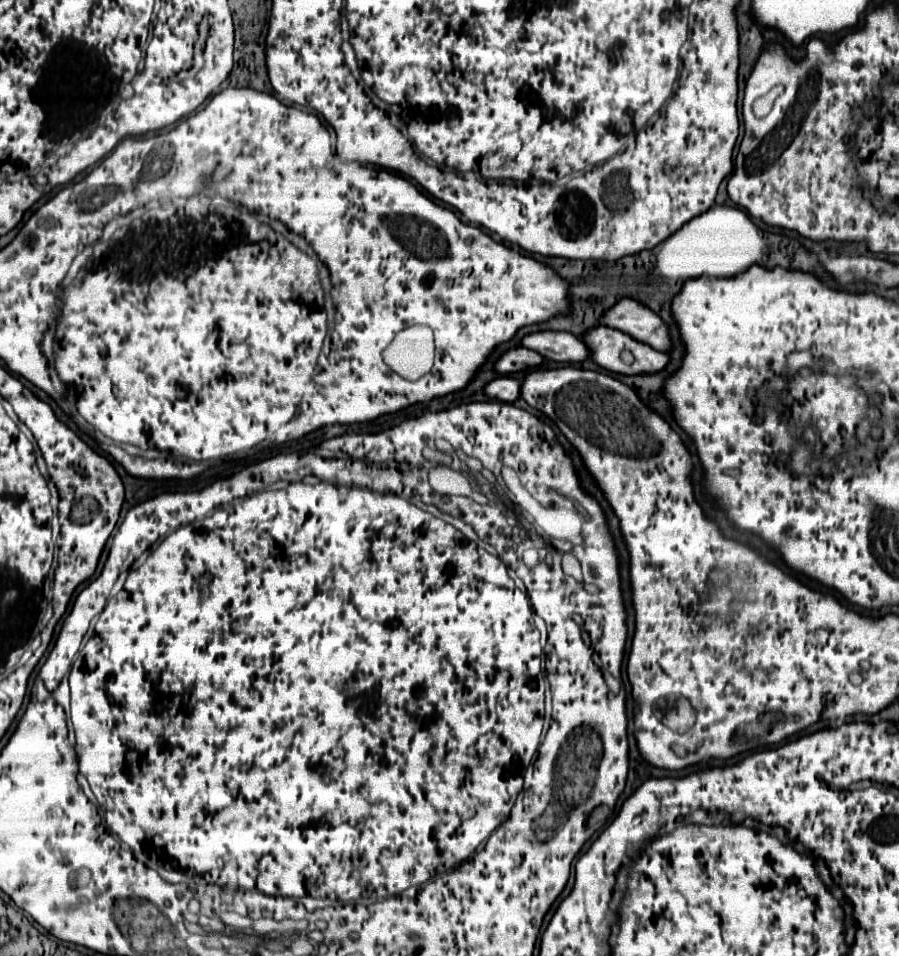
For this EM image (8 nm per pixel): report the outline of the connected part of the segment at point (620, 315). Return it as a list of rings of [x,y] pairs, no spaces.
[[[632,298],[618,300],[608,312],[602,316],[602,324],[622,330],[638,342],[644,342],[656,350],[668,350],[668,326],[646,306]]]

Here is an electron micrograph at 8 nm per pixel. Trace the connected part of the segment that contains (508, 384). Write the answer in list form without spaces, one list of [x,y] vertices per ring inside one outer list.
[[[500,376],[500,378],[494,378],[492,382],[488,382],[484,386],[484,394],[490,396],[490,398],[496,398],[502,400],[502,402],[514,402],[520,392],[518,392],[518,380],[514,378],[508,378],[508,376]]]

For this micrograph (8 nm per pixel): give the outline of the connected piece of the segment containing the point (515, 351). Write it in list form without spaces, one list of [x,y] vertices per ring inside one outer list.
[[[510,348],[506,350],[500,360],[494,364],[494,370],[500,374],[508,374],[508,372],[518,372],[518,370],[528,370],[534,366],[540,366],[544,362],[544,358],[528,348]]]

